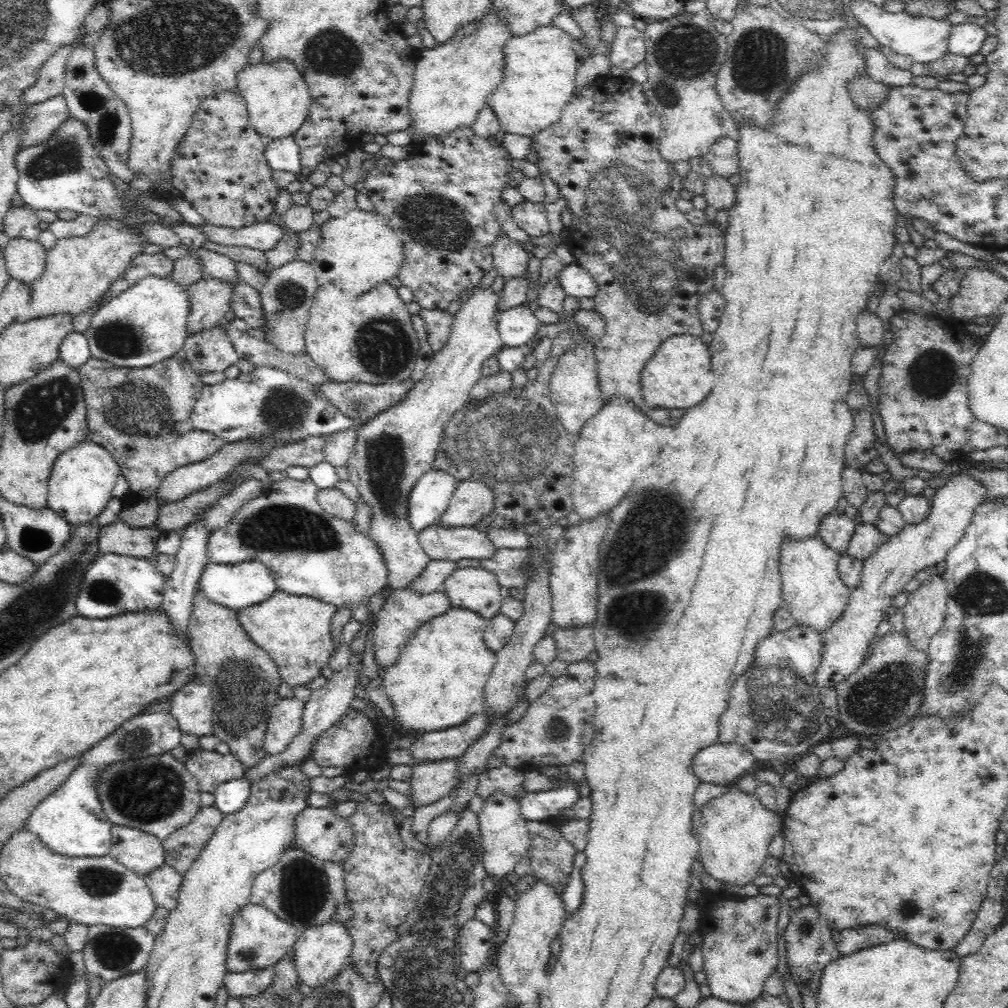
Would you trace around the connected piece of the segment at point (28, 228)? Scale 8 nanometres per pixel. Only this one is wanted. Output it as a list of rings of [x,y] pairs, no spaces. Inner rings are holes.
[[[13,207],[6,213],[3,220],[3,231],[8,238],[24,238],[37,240],[40,234],[40,219],[32,211],[24,207]]]

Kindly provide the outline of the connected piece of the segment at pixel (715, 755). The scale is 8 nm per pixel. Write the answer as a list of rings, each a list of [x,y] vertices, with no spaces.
[[[716,743],[694,756],[691,767],[702,783],[729,785],[753,772],[754,755],[736,743]]]

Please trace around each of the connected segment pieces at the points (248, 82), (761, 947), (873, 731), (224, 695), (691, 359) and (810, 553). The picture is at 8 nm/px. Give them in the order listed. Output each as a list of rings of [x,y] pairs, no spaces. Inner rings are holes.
[[[291,61],[246,64],[237,76],[236,89],[246,103],[249,124],[266,141],[293,136],[309,114],[312,100],[307,84]]]
[[[707,893],[700,896],[697,907],[701,911],[701,920],[697,931],[702,935],[703,970],[707,976],[707,985],[713,998],[730,1003],[748,1003],[764,993],[764,982],[776,971],[778,964],[778,916],[780,902],[778,897],[758,895],[753,898],[735,896],[734,900],[724,898],[716,904],[716,910],[706,908]]]
[[[890,631],[882,638],[877,638],[860,669],[835,687],[838,722],[854,734],[875,738],[918,717],[924,698],[927,664],[926,647],[912,646],[907,633]]]
[[[197,586],[194,596],[188,630],[189,647],[194,661],[196,661],[196,667],[199,671],[209,676],[212,684],[211,696],[214,704],[211,714],[211,734],[219,742],[224,742],[228,745],[229,752],[242,763],[242,766],[245,766],[246,769],[252,768],[267,755],[266,751],[264,751],[264,734],[272,708],[274,708],[276,700],[279,699],[278,688],[283,682],[277,665],[267,652],[264,652],[248,638],[237,619],[236,611],[214,604],[205,596],[202,596],[199,586]]]
[[[676,335],[664,340],[641,372],[642,397],[651,408],[692,408],[712,390],[710,352],[700,337]]]
[[[816,537],[804,540],[782,540],[779,554],[779,573],[781,574],[782,607],[795,618],[795,624],[825,632],[844,612],[850,591],[839,577],[837,562],[841,553],[834,552]]]

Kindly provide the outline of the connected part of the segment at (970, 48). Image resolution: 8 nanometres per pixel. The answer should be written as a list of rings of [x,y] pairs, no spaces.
[[[968,23],[952,25],[948,35],[948,53],[952,55],[971,57],[978,55],[988,36],[984,26]]]

